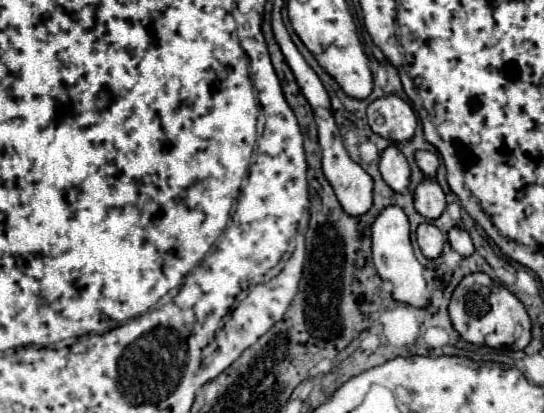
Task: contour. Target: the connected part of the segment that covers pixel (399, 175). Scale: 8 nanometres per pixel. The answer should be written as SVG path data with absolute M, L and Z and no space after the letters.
M389 145L383 153L381 153L381 161L379 161L379 171L385 179L385 183L395 191L395 193L405 193L409 187L409 163L405 159L405 155L395 147Z

